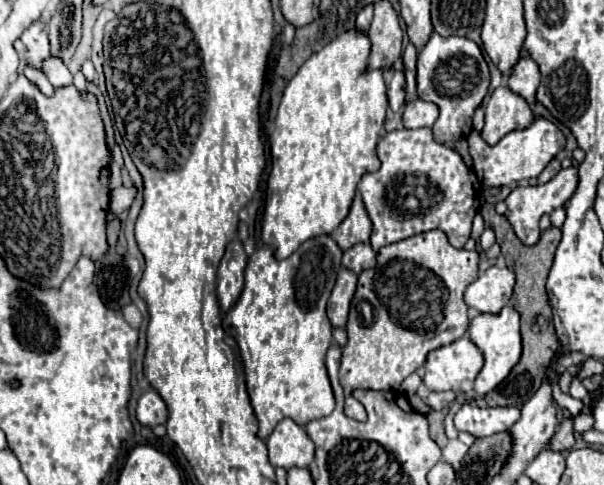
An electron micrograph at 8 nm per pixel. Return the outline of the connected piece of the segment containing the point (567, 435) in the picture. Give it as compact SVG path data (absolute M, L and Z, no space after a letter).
M565 418L557 432L553 434L553 438L549 440L547 448L549 450L557 450L557 452L563 452L563 450L571 450L575 446L575 432L573 432L573 418Z

